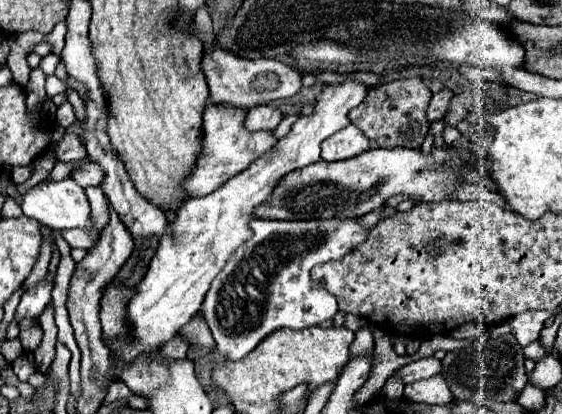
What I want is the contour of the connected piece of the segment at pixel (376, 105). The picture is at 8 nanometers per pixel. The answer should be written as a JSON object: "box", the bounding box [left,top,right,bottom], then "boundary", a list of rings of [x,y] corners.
{"box":[349,78,433,148],"boundary":[[[419,78],[387,82],[387,84],[371,88],[367,98],[349,112],[349,120],[377,148],[399,148],[399,146],[421,148],[429,130],[429,120],[427,120],[425,110],[429,106],[431,96],[433,96],[431,90]]]}

